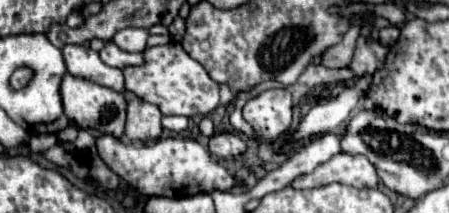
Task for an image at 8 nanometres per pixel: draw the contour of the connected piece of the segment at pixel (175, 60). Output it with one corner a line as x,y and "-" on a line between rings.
170,43
162,47
150,47
144,51
144,65
140,67
126,67
122,69
124,73
124,85
126,91
134,93
136,97
154,103
160,107
164,115
184,115
184,117
194,117
194,115
208,115
210,111
216,109
220,103
220,93
216,81
208,77
204,67
194,61
180,43

